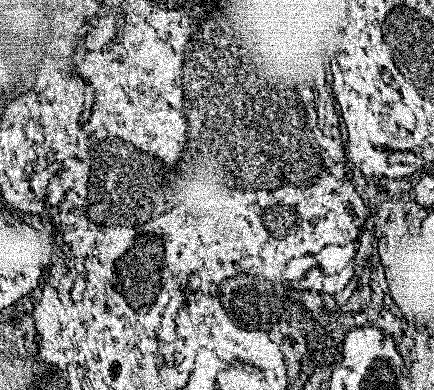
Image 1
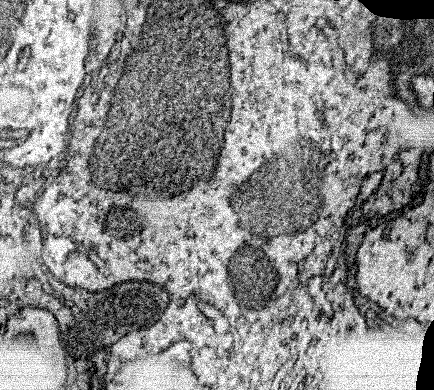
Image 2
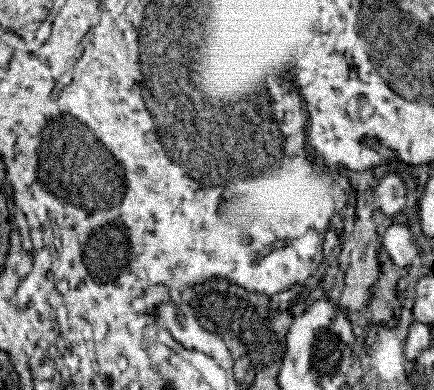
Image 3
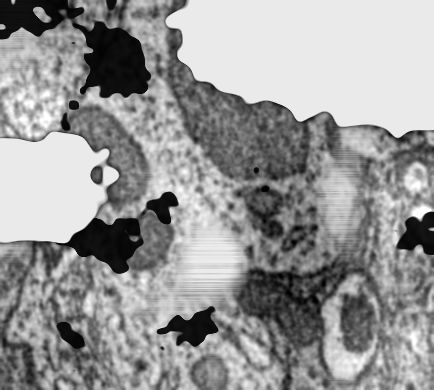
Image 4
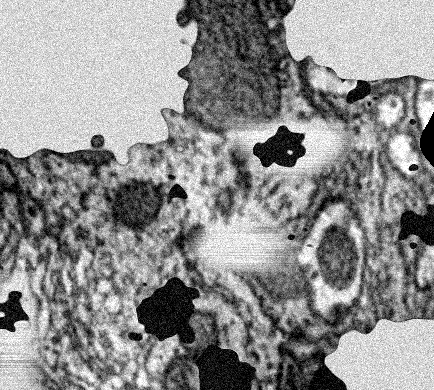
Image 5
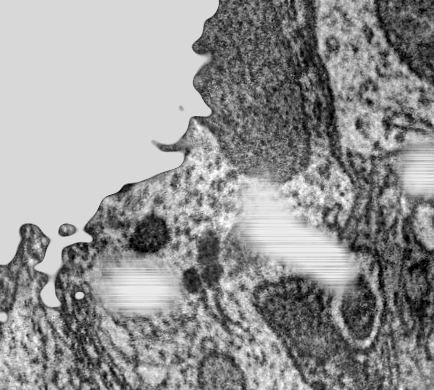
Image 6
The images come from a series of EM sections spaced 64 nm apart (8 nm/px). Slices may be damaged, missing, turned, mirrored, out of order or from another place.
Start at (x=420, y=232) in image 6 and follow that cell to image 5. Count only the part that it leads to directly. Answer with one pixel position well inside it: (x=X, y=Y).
(x=402, y=151)

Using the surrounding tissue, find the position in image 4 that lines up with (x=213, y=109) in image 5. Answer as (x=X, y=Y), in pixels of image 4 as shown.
(x=241, y=156)

